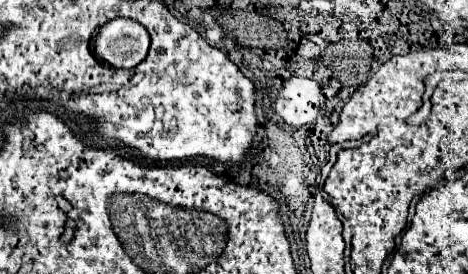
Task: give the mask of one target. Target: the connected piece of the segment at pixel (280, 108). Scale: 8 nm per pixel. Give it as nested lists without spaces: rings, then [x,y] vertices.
[[[293,77],[283,85],[283,91],[275,101],[275,111],[285,123],[293,127],[303,127],[317,119],[323,101],[323,89],[315,79]]]

